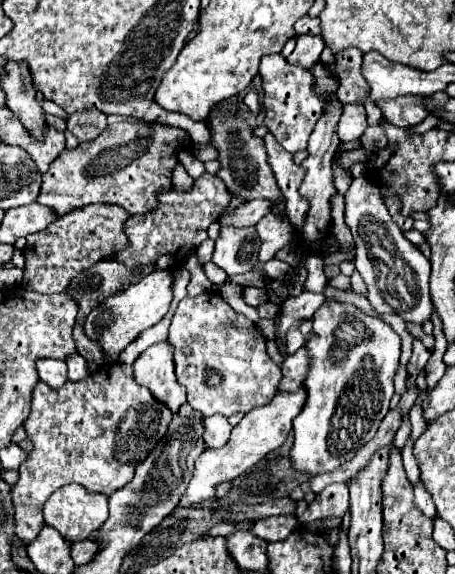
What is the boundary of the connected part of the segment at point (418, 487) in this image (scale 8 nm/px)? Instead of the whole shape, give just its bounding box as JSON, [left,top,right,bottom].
[413,480,437,518]

